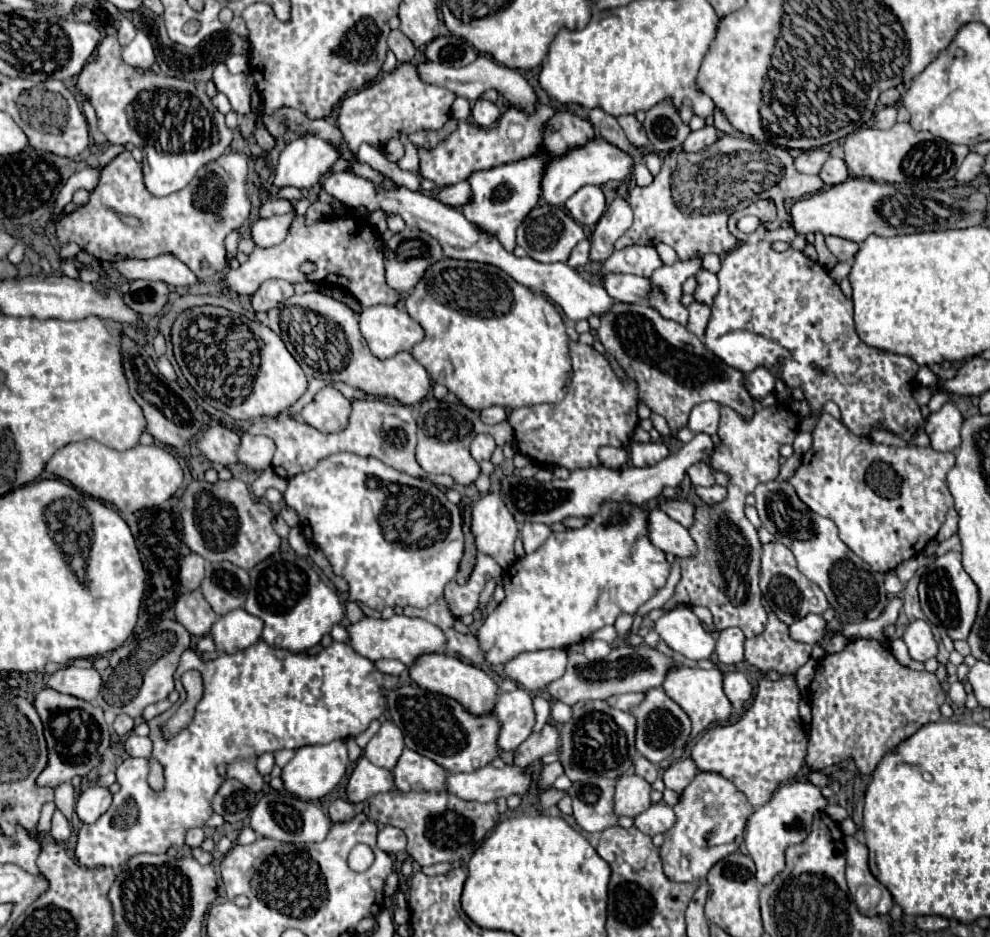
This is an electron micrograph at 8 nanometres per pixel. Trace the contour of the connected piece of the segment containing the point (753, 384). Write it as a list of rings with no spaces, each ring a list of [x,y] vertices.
[[[757,368],[745,378],[745,386],[755,400],[763,400],[775,392],[775,378],[767,368]]]

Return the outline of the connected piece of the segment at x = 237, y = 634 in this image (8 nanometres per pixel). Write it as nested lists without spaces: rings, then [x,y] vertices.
[[[231,610],[213,624],[211,636],[219,652],[233,654],[255,644],[261,638],[261,630],[263,630],[261,618],[251,616],[245,610]]]

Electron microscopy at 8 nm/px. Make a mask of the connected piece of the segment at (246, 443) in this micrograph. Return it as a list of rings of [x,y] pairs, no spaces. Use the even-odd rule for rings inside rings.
[[[241,436],[239,448],[239,462],[251,470],[265,470],[271,466],[271,458],[275,452],[275,444],[269,436]]]

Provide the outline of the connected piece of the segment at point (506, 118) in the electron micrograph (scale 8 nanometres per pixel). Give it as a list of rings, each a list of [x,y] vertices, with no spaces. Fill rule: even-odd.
[[[541,104],[541,110],[537,110],[537,114],[533,114],[533,118],[525,118],[525,114],[521,114],[521,110],[509,108],[499,118],[497,126],[491,130],[485,130],[477,124],[461,120],[457,124],[457,130],[453,130],[435,148],[417,148],[419,172],[423,178],[431,180],[437,188],[445,188],[445,186],[467,180],[477,170],[489,170],[495,166],[503,166],[509,162],[529,158],[533,154],[541,154],[543,130],[545,130],[545,124],[553,118],[553,114],[555,114],[555,110],[551,106],[543,106],[543,104]],[[513,128],[515,128],[515,136],[511,136]]]

